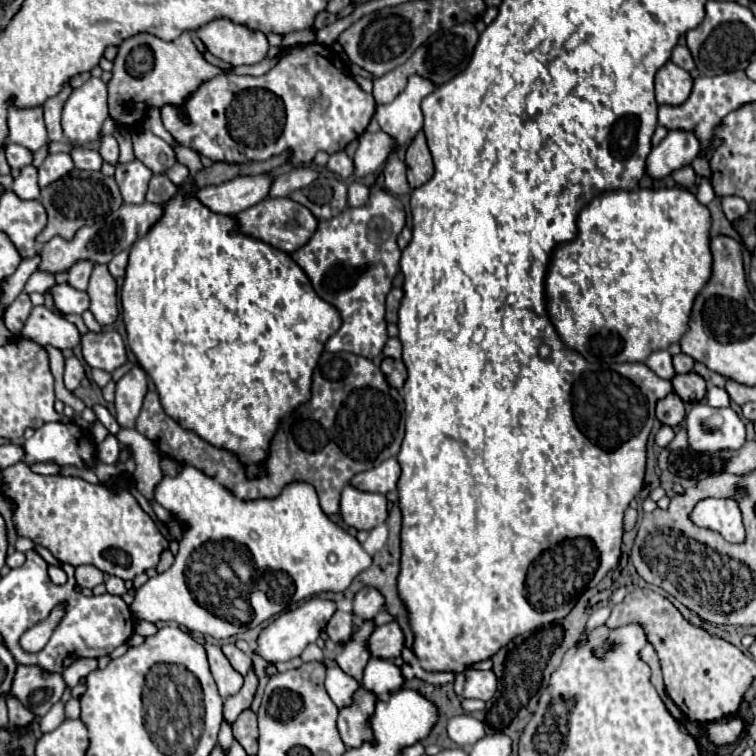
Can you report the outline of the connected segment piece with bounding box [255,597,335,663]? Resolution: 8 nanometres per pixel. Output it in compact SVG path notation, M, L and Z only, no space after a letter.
M313 597L307 603L299 605L297 609L291 609L291 611L279 615L275 621L271 621L259 633L255 653L259 657L263 657L267 663L279 663L279 661L289 661L293 657L299 657L309 643L317 641L319 633L325 629L325 625L331 619L333 611L335 611L335 603L333 601L323 601L319 597Z

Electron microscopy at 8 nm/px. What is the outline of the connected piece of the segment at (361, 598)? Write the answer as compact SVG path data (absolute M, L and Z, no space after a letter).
M361 589L353 599L353 615L361 621L373 619L381 611L381 593L377 589Z

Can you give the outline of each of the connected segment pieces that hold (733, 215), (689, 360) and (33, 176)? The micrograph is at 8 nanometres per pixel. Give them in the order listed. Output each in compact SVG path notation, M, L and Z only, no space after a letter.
M737 195L723 197L721 201L723 201L723 205L725 205L725 215L727 215L729 221L735 221L735 219L743 217L743 215L747 213L747 209L749 209L749 205L747 205L741 197L737 197Z
M679 353L673 357L673 367L677 373L689 373L689 371L693 371L693 357Z
M27 165L19 171L19 175L13 181L13 193L19 199L33 201L39 199L39 185L37 185L37 169L33 165Z

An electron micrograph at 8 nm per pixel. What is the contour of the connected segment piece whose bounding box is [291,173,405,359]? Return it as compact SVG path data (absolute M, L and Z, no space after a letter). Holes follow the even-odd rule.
M379 173L375 185L371 187L369 201L363 207L347 207L337 217L319 221L313 237L291 253L293 261L307 273L317 295L337 307L343 317L339 331L325 343L325 349L329 347L331 353L351 351L355 355L373 359L383 351L387 341L385 297L391 289L393 277L399 273L401 251L397 247L397 235L401 233L403 225L403 203L383 189L383 173ZM373 217L383 217L389 221L391 233L387 241L369 241L367 227Z

